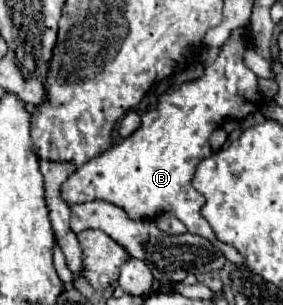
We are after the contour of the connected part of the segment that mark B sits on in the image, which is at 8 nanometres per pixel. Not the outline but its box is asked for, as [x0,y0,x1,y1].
[62,30,262,268]

